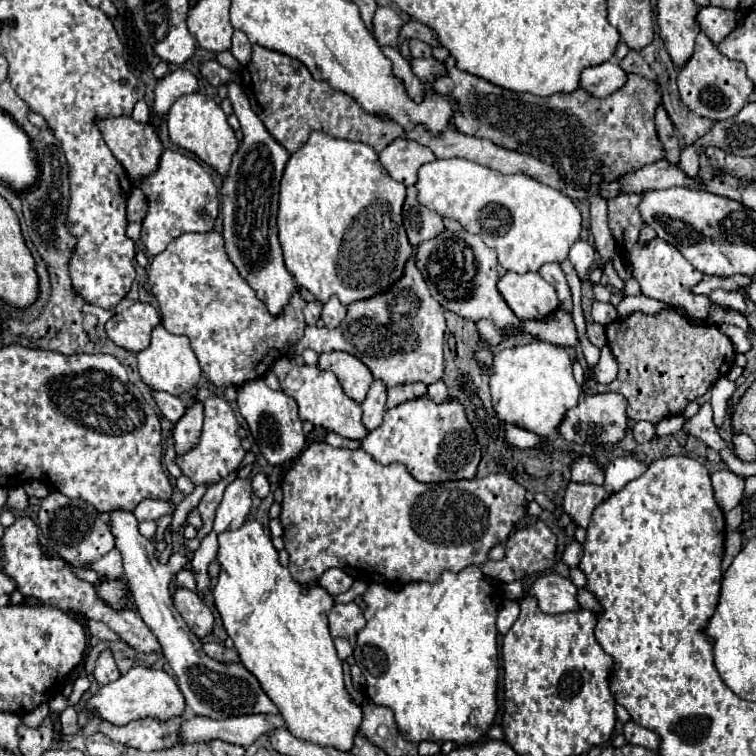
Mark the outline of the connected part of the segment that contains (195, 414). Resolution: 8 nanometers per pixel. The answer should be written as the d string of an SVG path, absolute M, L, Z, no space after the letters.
M194 403L188 407L184 417L176 423L174 427L174 447L176 455L184 455L192 451L200 439L202 433L202 421L204 421L204 411L202 403Z

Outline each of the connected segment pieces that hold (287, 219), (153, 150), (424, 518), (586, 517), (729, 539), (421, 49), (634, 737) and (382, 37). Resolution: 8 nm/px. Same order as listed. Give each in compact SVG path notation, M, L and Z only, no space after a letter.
M314 131L306 145L290 157L280 181L278 235L284 251L284 263L296 283L312 291L322 303L326 303L330 295L336 295L344 305L368 299L378 291L388 289L398 277L402 277L404 265L414 253L402 225L404 197L406 187L384 171L370 145Z
M122 115L122 117L96 119L96 125L98 125L100 133L104 135L104 141L110 147L110 151L124 165L126 173L132 179L140 179L140 177L146 177L146 175L156 171L160 155L162 155L162 143L148 123L136 123L132 117Z
M312 443L310 447L306 447L300 457L296 459L294 467L286 473L284 483L282 483L282 491L284 491L284 499L282 499L282 511L280 511L280 521L282 527L286 529L282 539L284 539L284 547L288 549L290 555L290 573L294 577L294 581L298 581L302 585L302 591L308 591L310 587L318 585L320 575L326 569L338 567L342 571L346 571L348 575L352 575L358 581L364 583L384 583L384 585L406 585L406 583L414 583L414 581L428 581L434 583L440 579L440 575L444 571L462 571L468 565L484 565L488 561L488 551L498 545L504 543L510 535L510 531L514 529L514 525L524 517L526 513L526 489L516 483L512 477L508 475L488 475L484 479L470 479L470 481L446 481L446 483L418 483L408 469L402 463L392 463L392 465L380 465L376 463L368 453L364 453L362 449L350 451L350 449L340 449L340 447L332 447L328 443Z
M568 483L566 497L564 497L564 511L574 519L576 525L588 527L592 519L592 511L608 497L604 487L598 485L582 485L582 483Z
M738 531L728 532L724 542L724 552L721 565L722 574L726 572L734 557L740 552L741 548L741 534Z
M410 39L410 53L412 57L432 57L432 47L418 39Z
M630 721L630 723L624 725L624 737L626 737L628 743L646 747L650 751L658 751L658 747L660 747L660 735L654 733L654 731L650 731L650 729L646 729L646 727L636 725L634 721Z
M378 7L372 23L374 23L372 33L380 45L386 45L386 47L398 47L400 45L402 19L398 17L396 11L392 11L390 7Z

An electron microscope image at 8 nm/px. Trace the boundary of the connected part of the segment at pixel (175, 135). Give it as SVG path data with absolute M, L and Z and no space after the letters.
M200 93L182 95L168 113L168 131L170 131L172 143L180 145L186 151L196 153L206 165L210 165L212 169L216 169L216 173L226 177L232 155L238 149L238 139L234 135L234 129L228 125L228 119L222 107L216 105L210 97Z

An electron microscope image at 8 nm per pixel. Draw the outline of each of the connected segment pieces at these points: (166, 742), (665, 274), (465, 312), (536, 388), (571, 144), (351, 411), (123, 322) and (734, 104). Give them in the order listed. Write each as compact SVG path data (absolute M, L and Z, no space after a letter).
M178 715L176 719L168 719L168 721L146 717L146 719L130 721L128 725L122 727L102 721L100 731L108 735L112 741L122 743L126 747L134 747L140 751L156 751L156 749L168 749L176 743L176 735L180 731L182 721L184 715Z
M620 191L612 199L612 207L608 207L608 219L610 219L612 235L618 243L618 249L622 253L622 257L628 261L628 265L632 269L632 277L640 283L642 293L646 297L652 297L652 299L668 303L672 307L684 309L688 319L706 321L706 317L712 309L712 301L710 301L708 295L694 295L692 293L692 287L702 281L702 273L696 271L680 255L680 251L676 251L676 247L672 247L670 243L664 243L664 239L660 241L660 237L654 237L648 243L640 243L640 229L646 225L640 219L640 209L638 209L640 195L642 193L624 193L624 191Z
M444 231L438 237L420 243L416 247L416 257L432 297L444 309L454 311L456 315L470 321L490 319L496 329L506 331L506 335L514 335L522 327L520 319L514 315L496 287L499 279L497 253L484 245L480 235L466 231L454 235L450 231Z
M544 341L496 353L490 391L492 405L500 421L532 431L542 439L548 439L558 431L560 423L566 417L566 411L572 409L580 399L580 387L576 385L572 375L570 355L562 347Z
M448 57L444 63L448 69L448 75L436 79L432 87L434 87L434 91L438 91L442 95L452 95L456 99L458 111L454 115L454 129L458 133L488 139L510 151L532 155L532 157L552 165L566 183L576 183L576 185L586 187L590 183L592 173L600 175L604 183L618 181L624 175L634 173L648 163L656 163L656 161L664 159L664 155L666 155L664 147L658 139L656 127L654 127L654 111L656 111L656 105L660 103L660 87L650 79L630 73L624 87L604 99L592 97L584 89L576 89L572 93L556 93L550 97L538 97L532 93L508 91L508 89L492 85L480 77L464 73L460 69L456 69L456 59L452 59L452 57Z
M280 357L272 365L272 373L280 379L282 391L290 395L298 403L298 415L302 421L310 421L316 427L324 427L328 431L334 431L346 439L364 439L366 429L360 421L362 409L356 401L352 401L340 387L336 375L332 371L322 371L320 367L312 365L296 365L288 357Z
M134 303L106 323L106 333L116 345L140 353L150 345L150 333L156 325L160 325L158 311L150 303Z
M700 33L696 39L694 55L678 73L678 89L684 105L690 107L696 115L722 121L734 117L748 103L748 95L752 93L754 83L746 77L744 63L722 55L716 45L704 33Z

